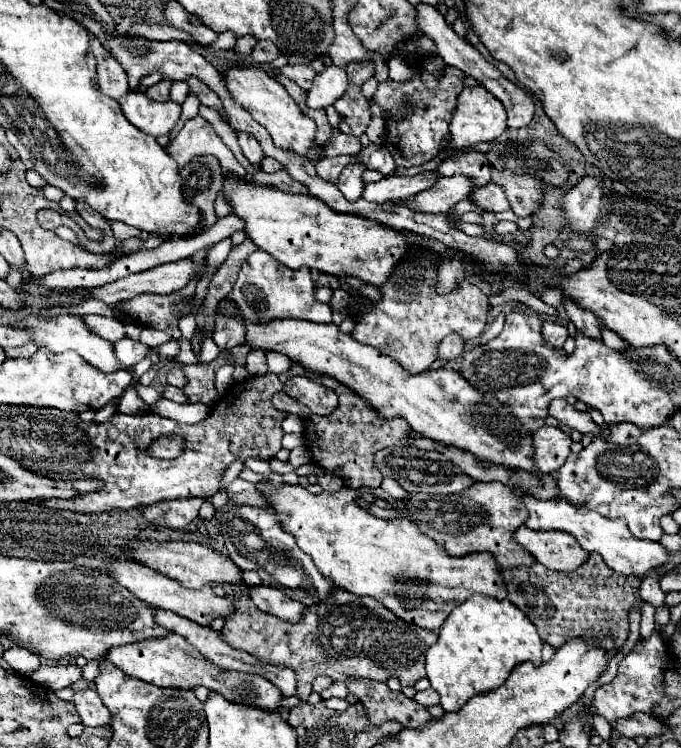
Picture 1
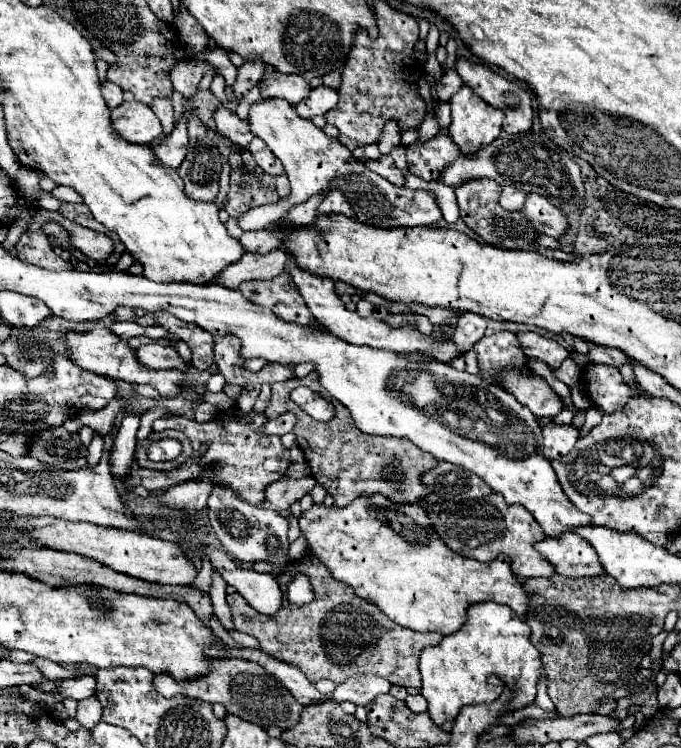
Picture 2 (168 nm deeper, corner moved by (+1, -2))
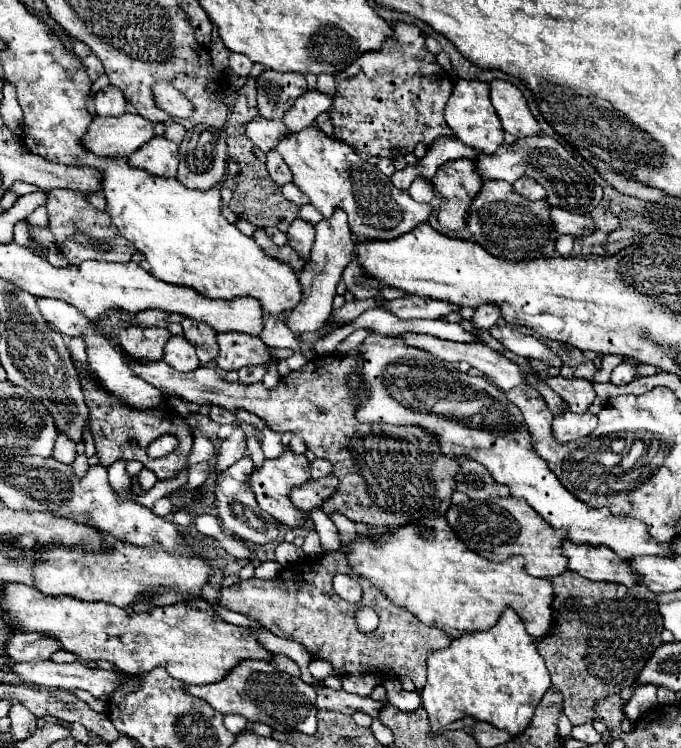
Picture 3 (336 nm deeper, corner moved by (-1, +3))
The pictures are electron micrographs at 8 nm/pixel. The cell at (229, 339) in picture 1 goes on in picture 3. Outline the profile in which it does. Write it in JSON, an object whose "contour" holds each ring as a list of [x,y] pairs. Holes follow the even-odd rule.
{"contour":[[[222,332],[218,334],[220,354],[216,358],[222,370],[240,370],[244,366],[270,364],[272,356],[258,336],[242,332]]]}

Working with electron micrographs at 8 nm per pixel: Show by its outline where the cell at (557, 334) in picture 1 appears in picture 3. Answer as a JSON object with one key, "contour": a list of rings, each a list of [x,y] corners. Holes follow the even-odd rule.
{"contour":[[[492,326],[488,328],[490,336],[496,338],[506,350],[518,354],[518,356],[524,356],[524,358],[538,358],[542,362],[546,362],[548,366],[554,366],[554,368],[560,368],[562,366],[562,360],[548,348],[544,346],[542,342],[538,342],[534,336],[526,336],[522,332],[516,332],[514,328],[508,328],[508,326]]]}

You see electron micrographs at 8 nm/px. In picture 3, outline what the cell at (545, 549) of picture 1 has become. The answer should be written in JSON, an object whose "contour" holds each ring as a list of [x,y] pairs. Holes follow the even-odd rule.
{"contour":[[[566,540],[562,544],[562,552],[568,558],[568,568],[588,580],[616,582],[628,588],[640,582],[638,572],[628,566],[626,560],[620,564],[620,556],[616,556],[610,548],[588,548],[586,544],[574,544]]]}

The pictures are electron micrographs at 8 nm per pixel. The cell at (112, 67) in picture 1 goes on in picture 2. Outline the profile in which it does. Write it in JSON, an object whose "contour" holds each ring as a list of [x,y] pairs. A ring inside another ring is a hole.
{"contour":[[[102,81],[102,97],[106,99],[106,105],[110,107],[110,109],[114,109],[118,103],[122,103],[122,89],[116,85],[116,83],[112,83],[112,81]]]}

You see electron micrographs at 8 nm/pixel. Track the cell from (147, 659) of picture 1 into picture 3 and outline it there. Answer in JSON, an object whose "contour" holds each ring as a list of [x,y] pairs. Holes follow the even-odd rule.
{"contour":[[[242,662],[224,680],[206,686],[186,686],[186,692],[206,700],[220,714],[238,714],[250,722],[264,722],[278,732],[316,732],[316,690],[300,678],[276,670],[270,662]]]}

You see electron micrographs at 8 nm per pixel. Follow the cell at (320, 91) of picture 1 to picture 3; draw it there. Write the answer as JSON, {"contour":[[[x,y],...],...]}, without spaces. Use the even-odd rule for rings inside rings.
{"contour":[[[306,92],[292,104],[292,108],[284,114],[282,122],[286,124],[288,132],[300,132],[308,126],[314,126],[316,116],[328,112],[330,104],[330,96],[320,96],[320,92]]]}

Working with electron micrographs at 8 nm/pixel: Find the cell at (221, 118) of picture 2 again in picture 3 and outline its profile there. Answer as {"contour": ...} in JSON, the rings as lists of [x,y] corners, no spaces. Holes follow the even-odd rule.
{"contour":[[[258,118],[252,120],[252,124],[248,124],[246,128],[246,136],[262,150],[262,152],[270,152],[276,148],[276,144],[284,138],[288,130],[284,128],[282,120],[266,120],[266,118]]]}

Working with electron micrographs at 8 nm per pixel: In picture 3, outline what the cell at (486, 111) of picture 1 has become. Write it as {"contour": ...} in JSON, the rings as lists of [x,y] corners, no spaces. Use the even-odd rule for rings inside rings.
{"contour":[[[458,80],[454,86],[454,92],[446,104],[446,124],[456,132],[456,136],[484,152],[484,154],[494,154],[498,146],[504,142],[504,130],[502,124],[494,112],[494,106],[490,102],[490,84],[486,82],[476,82],[476,80]]]}

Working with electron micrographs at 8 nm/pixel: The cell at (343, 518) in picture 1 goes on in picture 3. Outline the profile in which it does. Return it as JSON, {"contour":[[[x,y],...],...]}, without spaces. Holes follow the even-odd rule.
{"contour":[[[430,518],[420,520],[420,524],[406,524],[404,528],[388,528],[388,536],[384,536],[384,540],[368,540],[366,536],[358,534],[356,542],[348,550],[348,560],[352,570],[380,588],[388,600],[408,608],[412,614],[424,620],[424,624],[432,624],[448,632],[452,638],[460,638],[468,632],[490,630],[506,608],[512,608],[522,618],[528,634],[536,640],[548,636],[554,626],[552,582],[546,578],[532,578],[524,568],[522,556],[512,556],[506,562],[490,562],[474,554],[464,542],[458,540],[446,518]]]}

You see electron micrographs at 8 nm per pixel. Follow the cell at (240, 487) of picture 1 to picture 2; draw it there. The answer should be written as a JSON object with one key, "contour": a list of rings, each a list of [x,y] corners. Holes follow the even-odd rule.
{"contour":[[[306,477],[306,479],[286,479],[286,481],[270,483],[264,489],[264,503],[268,503],[268,507],[272,507],[276,511],[288,509],[296,499],[300,499],[306,493],[310,493],[310,489],[314,485],[316,485],[316,481],[312,477]]]}

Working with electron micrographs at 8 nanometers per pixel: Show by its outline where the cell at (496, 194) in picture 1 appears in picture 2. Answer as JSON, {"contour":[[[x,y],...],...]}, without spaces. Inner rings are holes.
{"contour":[[[502,187],[500,191],[500,199],[498,203],[506,209],[506,211],[518,211],[522,201],[526,201],[526,193],[524,191],[518,191],[514,187]]]}

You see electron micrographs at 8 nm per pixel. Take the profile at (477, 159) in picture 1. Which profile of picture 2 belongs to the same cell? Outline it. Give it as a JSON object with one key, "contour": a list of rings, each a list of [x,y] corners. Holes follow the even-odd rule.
{"contour":[[[470,179],[468,183],[454,187],[462,221],[490,245],[504,249],[532,249],[536,237],[534,227],[522,219],[520,213],[508,213],[498,205],[498,189],[502,187],[492,179]]]}

